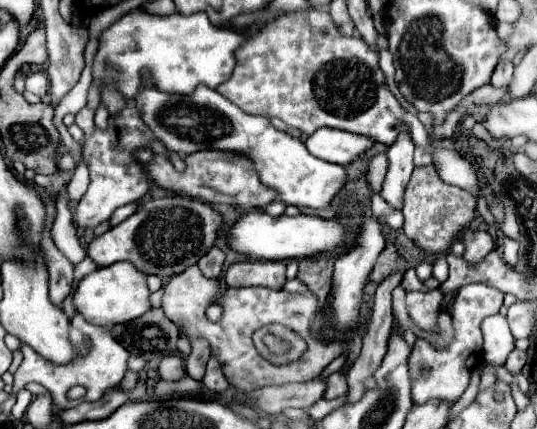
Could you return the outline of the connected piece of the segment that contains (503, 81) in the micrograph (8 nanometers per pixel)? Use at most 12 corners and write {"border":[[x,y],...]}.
{"border":[[497,64],[491,84],[495,88],[511,82],[513,64]]}

